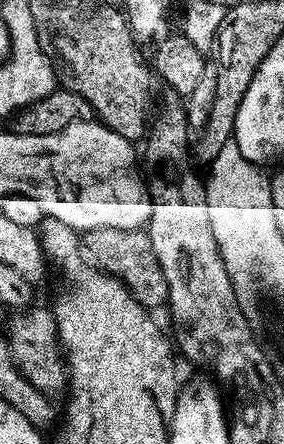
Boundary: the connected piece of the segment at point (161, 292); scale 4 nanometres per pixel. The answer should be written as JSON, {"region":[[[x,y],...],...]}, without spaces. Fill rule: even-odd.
{"region":[[[90,228],[83,233],[82,251],[89,264],[102,272],[121,280],[130,290],[130,294],[144,308],[149,310],[163,309],[168,302],[166,274],[162,274],[162,266],[158,266],[158,258],[154,258],[154,246],[150,246],[147,231],[114,230],[113,228]]]}

